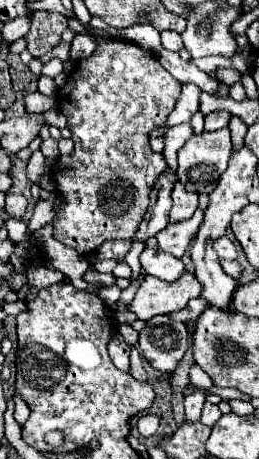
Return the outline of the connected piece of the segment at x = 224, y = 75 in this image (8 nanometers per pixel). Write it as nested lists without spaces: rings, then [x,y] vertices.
[[[216,69],[215,71],[218,79],[221,81],[221,83],[224,83],[228,86],[231,86],[232,84],[239,82],[241,74],[234,70],[234,69]]]

